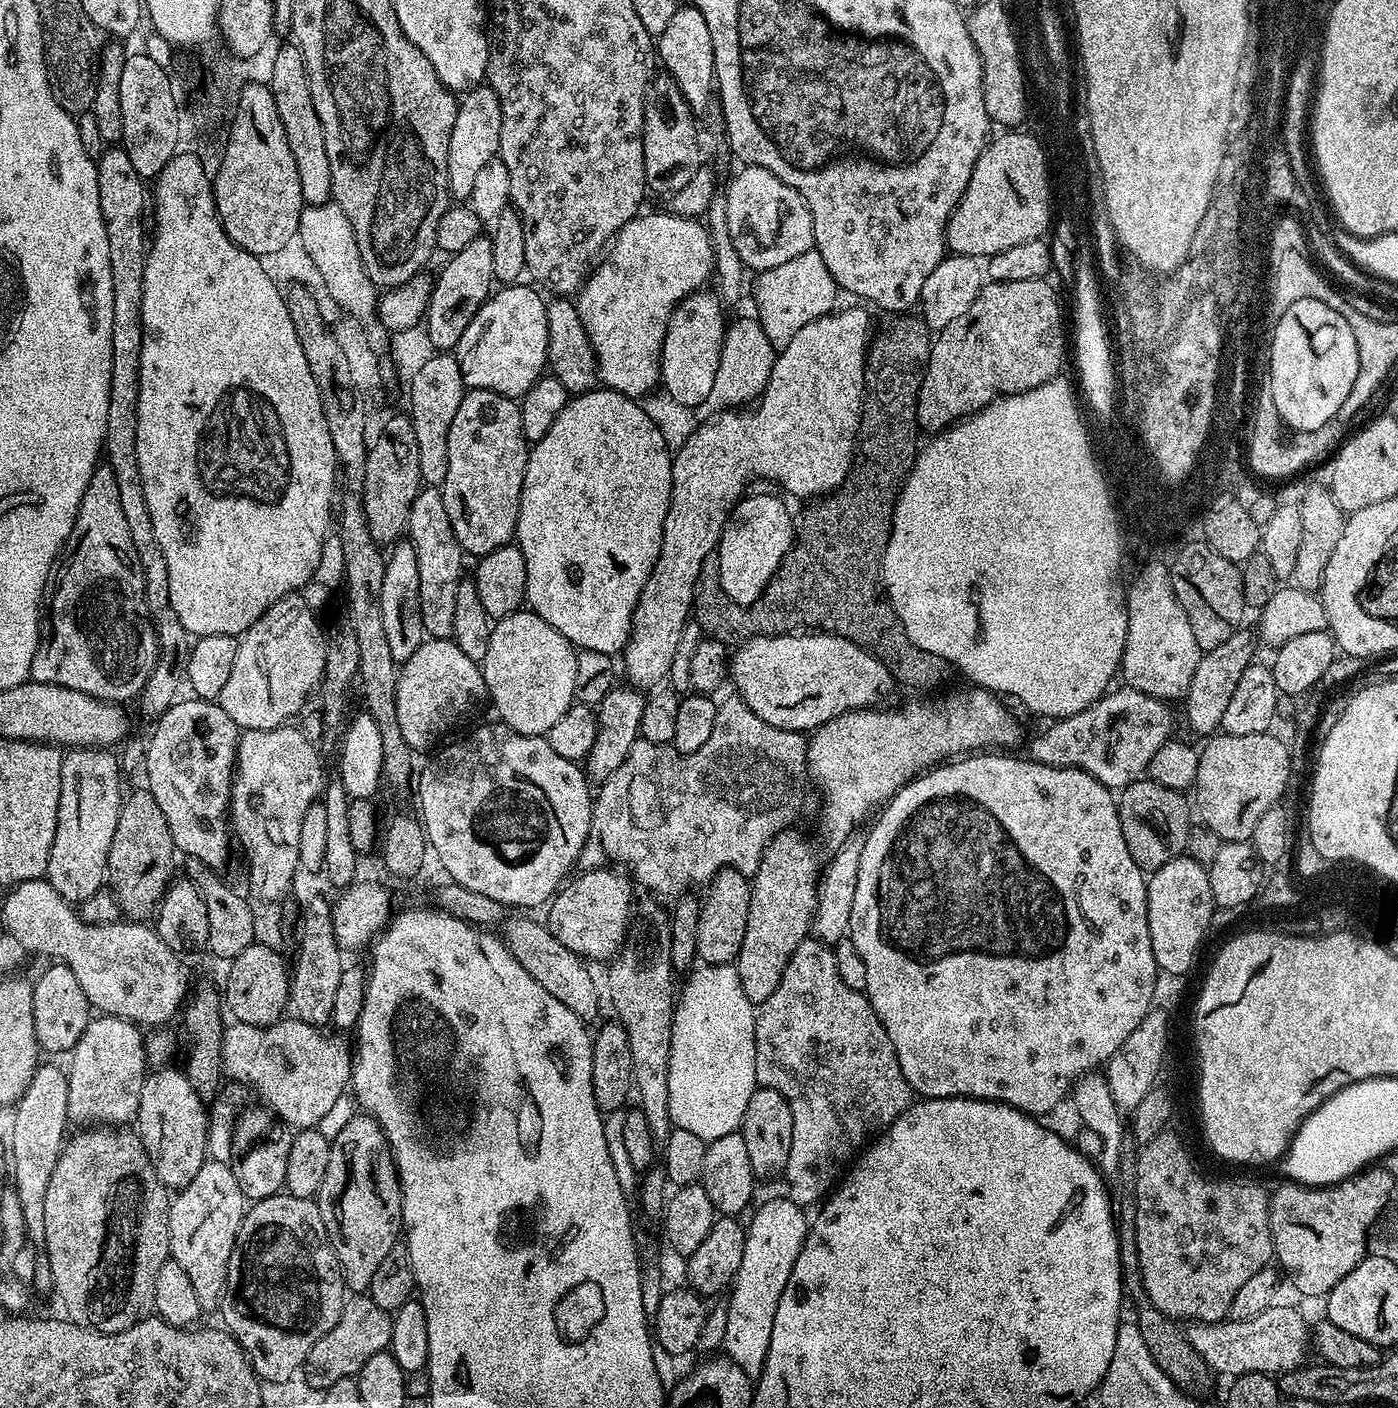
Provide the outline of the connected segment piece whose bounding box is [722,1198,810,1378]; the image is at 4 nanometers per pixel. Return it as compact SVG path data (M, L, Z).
M768 1200L753 1214L752 1221L746 1224L742 1266L738 1266L738 1274L730 1285L732 1297L726 1300L728 1313L722 1352L753 1378L759 1378L762 1366L766 1366L778 1298L782 1298L790 1270L794 1270L794 1262L798 1262L798 1254L808 1239L810 1220L804 1217L804 1212L805 1209L793 1200Z

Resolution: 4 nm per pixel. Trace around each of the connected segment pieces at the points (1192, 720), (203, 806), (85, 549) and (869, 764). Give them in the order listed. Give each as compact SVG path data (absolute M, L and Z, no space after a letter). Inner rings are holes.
M1237 630L1222 642L1222 646L1214 646L1214 650L1201 655L1198 666L1194 670L1194 678L1190 678L1190 686L1183 697L1184 716L1188 724L1196 732L1212 734L1220 728L1222 714L1226 714L1226 705L1230 702L1230 694L1234 694L1234 686L1238 686L1238 678L1242 678L1242 670L1253 659L1252 636L1245 630Z
M199 698L184 699L177 699L155 721L156 729L152 737L146 740L142 772L148 775L148 791L154 794L162 814L166 814L166 826L170 826L172 843L177 853L185 857L193 856L206 862L206 866L220 870L228 860L232 777L236 771L236 744L240 741L242 730L218 702Z
M106 462L96 465L82 494L76 524L72 527L71 548L68 565L60 576L60 585L52 601L50 596L46 604L46 619L40 629L38 650L34 650L31 679L37 684L66 686L99 700L125 702L131 696L132 699L139 697L146 686L146 678L150 678L150 670L154 670L158 642L144 597L144 575L140 572L134 542L130 542L126 517L122 515L118 482L114 482L114 470Z
M979 686L968 688L961 692L948 692L940 701L912 700L901 708L873 706L844 712L807 737L808 774L811 783L820 787L820 796L824 799L820 808L820 832L829 849L840 849L846 838L861 827L860 823L867 818L871 808L879 809L908 781L915 780L925 770L973 750L1012 750L1020 739L1025 739L1016 721L1019 720L1017 713L1009 712L997 693Z

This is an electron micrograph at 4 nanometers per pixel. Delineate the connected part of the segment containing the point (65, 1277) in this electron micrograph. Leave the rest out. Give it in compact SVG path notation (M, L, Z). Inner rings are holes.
M92 1126L87 1130L80 1130L76 1137L69 1139L63 1145L57 1165L54 1166L53 1177L50 1178L49 1188L42 1201L44 1207L44 1248L52 1275L54 1296L60 1299L64 1307L63 1315L77 1324L80 1328L91 1328L94 1332L114 1334L134 1326L140 1320L147 1320L153 1315L155 1306L155 1282L158 1272L167 1260L170 1259L170 1226L168 1225L168 1206L170 1203L169 1189L158 1178L152 1160L148 1156L144 1143L140 1141L135 1131L124 1126Z

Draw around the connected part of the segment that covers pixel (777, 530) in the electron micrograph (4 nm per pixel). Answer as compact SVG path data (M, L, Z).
M745 495L732 510L732 515L724 525L724 533L720 535L718 557L720 556L720 576L718 572L718 588L725 597L741 606L753 604L766 590L769 582L776 577L777 570L784 556L792 549L794 539L794 516L788 513L788 508L776 496Z

